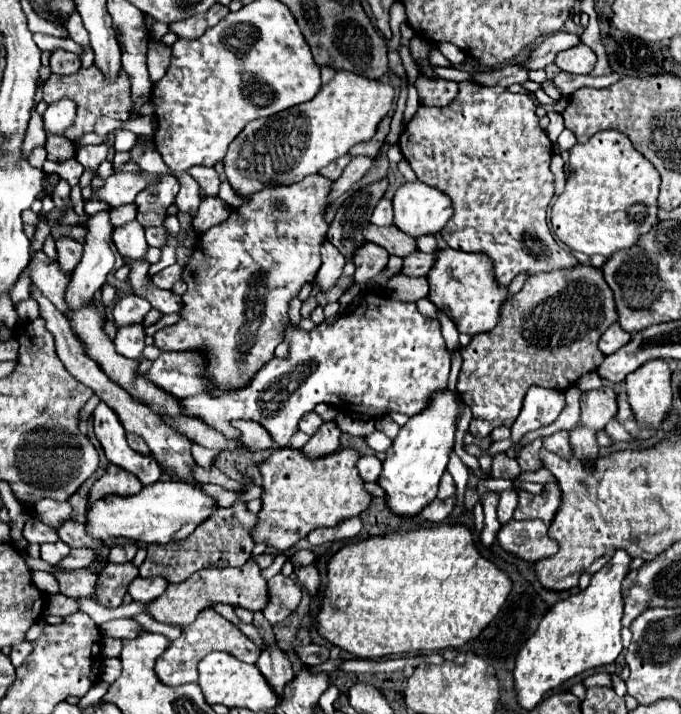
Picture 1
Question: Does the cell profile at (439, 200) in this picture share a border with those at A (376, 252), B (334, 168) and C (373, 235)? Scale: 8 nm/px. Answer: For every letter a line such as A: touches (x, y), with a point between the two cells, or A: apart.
A: apart
B: apart
C: touches (404, 232)

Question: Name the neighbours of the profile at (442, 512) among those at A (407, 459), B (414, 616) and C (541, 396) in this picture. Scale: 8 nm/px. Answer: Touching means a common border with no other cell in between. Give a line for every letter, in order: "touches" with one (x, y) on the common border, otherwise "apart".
A: touches (426, 506)
B: touches (441, 521)
C: apart

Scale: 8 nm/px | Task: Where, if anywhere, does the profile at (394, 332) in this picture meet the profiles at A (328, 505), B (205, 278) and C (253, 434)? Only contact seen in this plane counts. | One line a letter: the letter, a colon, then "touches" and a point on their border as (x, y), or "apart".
A: touches (281, 447)
B: touches (246, 384)
C: touches (259, 424)

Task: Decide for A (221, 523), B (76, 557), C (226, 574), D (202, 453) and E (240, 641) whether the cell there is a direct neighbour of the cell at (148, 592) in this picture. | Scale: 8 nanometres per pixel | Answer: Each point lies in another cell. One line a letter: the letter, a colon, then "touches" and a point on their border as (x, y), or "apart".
A: touches (154, 576)
B: apart
C: touches (159, 596)
D: apart
E: apart

